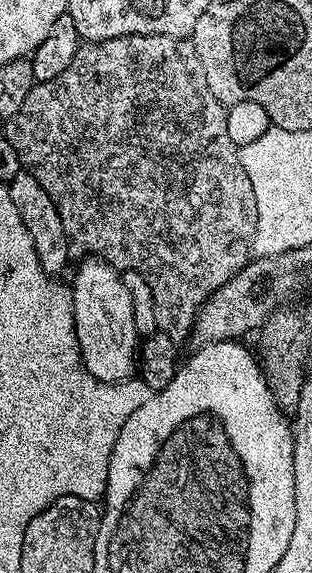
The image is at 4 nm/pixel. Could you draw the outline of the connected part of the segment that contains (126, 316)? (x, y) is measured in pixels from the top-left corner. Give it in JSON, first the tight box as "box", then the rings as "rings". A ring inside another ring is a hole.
{"box":[72,258,140,384],"rings":[[[86,258],[79,264],[82,265],[75,270],[74,280],[72,279],[72,295],[76,338],[84,366],[95,378],[109,384],[117,384],[120,380],[129,380],[136,372],[136,357],[140,347],[140,337],[132,314],[132,297],[128,295],[119,269],[112,267],[106,260]]]}

